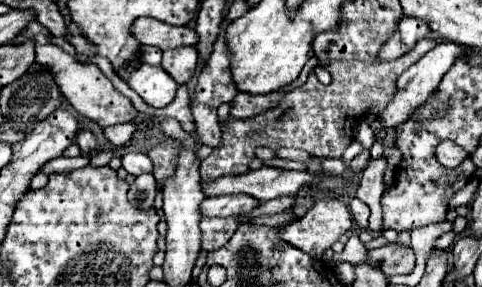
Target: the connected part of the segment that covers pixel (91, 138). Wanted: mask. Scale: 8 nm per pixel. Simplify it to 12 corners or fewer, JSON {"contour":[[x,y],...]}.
{"contour":[[78,130],[76,144],[84,154],[96,152],[96,136]]}

